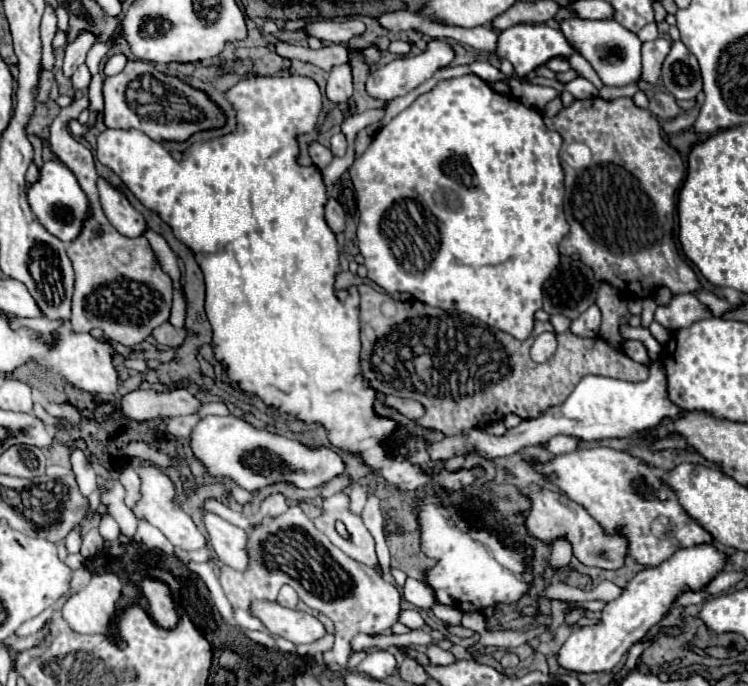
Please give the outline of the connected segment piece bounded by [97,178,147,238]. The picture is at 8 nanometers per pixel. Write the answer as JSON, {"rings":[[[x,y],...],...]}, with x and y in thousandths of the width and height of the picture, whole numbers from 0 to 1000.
{"rings":[[[138,259],[130,262],[130,277],[132,277],[135,303],[138,303],[138,312],[143,315],[143,321],[170,347],[191,344],[191,338],[197,335],[194,318],[189,309],[183,309],[172,297],[170,289],[156,274],[151,274],[146,265],[140,265]]]}

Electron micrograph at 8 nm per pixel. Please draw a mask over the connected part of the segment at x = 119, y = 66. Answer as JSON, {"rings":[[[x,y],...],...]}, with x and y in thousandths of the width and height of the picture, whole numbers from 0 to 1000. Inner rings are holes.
{"rings":[[[163,77],[150,82],[140,93],[139,98],[140,109],[150,111],[160,106],[166,101],[170,89],[171,86]]]}

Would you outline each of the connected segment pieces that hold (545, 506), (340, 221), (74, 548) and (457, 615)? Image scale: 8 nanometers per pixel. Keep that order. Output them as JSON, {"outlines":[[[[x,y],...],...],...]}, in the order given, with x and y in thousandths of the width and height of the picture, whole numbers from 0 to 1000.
{"outlines":[[[[723,706],[699,708],[694,717],[710,729],[710,743],[702,752],[702,770],[705,770],[707,784],[723,787],[729,793],[755,784],[766,799],[766,810],[782,825],[806,828],[806,831],[825,831],[836,822],[838,784],[828,773],[820,778],[811,778],[809,770],[801,767],[801,761],[795,761],[795,755],[790,755],[790,749],[779,738],[761,729],[755,720],[726,711]]],[[[440,289],[437,300],[434,300],[434,321],[437,321],[440,332],[443,332],[448,341],[453,341],[453,338],[461,335],[461,306],[459,306],[459,300],[456,300],[451,292],[445,292],[445,289]]],[[[100,770],[100,773],[90,781],[90,787],[87,787],[87,799],[90,799],[90,805],[92,805],[92,808],[103,808],[103,805],[106,805],[106,799],[108,799],[106,770]]],[[[582,878],[576,889],[587,904],[592,904],[595,910],[603,910],[603,913],[611,913],[616,907],[616,901],[619,901],[616,889],[608,889],[606,883],[595,883],[590,878]]]]}

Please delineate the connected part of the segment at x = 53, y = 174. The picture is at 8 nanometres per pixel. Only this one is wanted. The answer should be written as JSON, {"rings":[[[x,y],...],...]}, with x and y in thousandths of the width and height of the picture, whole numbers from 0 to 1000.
{"rings":[[[66,233],[57,239],[57,245],[52,248],[52,265],[36,274],[36,289],[49,321],[82,353],[98,353],[106,344],[114,318],[119,318],[122,312],[119,289],[108,277],[100,254],[84,236],[76,233]]]}

